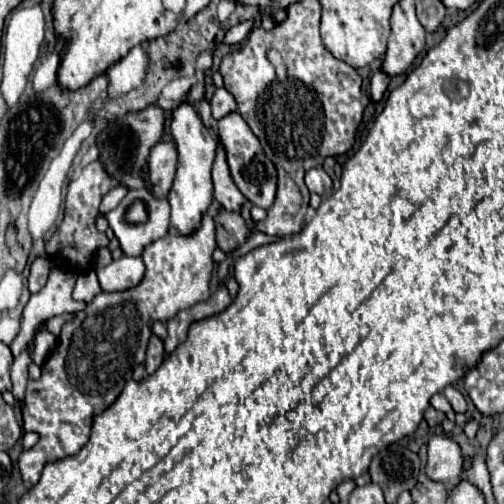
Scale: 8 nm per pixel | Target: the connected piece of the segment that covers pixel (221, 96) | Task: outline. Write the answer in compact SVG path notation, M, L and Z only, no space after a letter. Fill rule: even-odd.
M217 88L215 94L211 96L211 114L213 114L213 118L219 120L219 118L223 118L225 114L229 114L233 110L235 110L233 96L225 88Z

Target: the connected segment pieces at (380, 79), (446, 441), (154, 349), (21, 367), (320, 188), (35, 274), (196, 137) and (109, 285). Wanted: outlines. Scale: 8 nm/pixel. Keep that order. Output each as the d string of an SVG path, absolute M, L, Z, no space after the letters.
M377 68L377 70L373 72L373 78L371 78L371 98L373 98L375 102L381 100L387 84L389 84L389 76L383 72L383 68Z
M431 434L427 458L427 476L431 480L451 486L459 480L463 464L465 456L461 452L461 446L453 438L449 438L447 434Z
M153 334L151 340L149 340L149 348L147 348L147 360L145 360L145 370L147 374L153 374L159 364L165 360L165 354L163 354L163 342Z
M25 350L21 356L15 358L15 362L11 366L11 380L13 380L11 392L19 406L23 406L23 402L25 402L25 390L27 390L27 380L29 380L29 374L27 374L29 362L31 362L31 356L29 356L29 350Z
M311 168L307 174L305 174L305 184L309 188L309 192L315 192L319 194L321 198L329 196L331 194L331 178L325 174L323 168Z
M49 256L37 258L37 260L31 264L31 274L29 274L29 292L31 292L31 294L37 294L37 292L45 286L51 268L53 268L53 262L51 262Z
M183 100L169 118L169 130L171 130L171 140L177 148L177 172L173 180L173 188L169 192L169 204L171 204L171 224L181 232L189 234L193 232L199 222L203 212L209 208L213 202L213 182L211 182L211 166L215 162L215 152L217 152L217 140L213 134L205 128L197 108L189 102Z
M121 256L119 260L101 268L97 276L105 292L117 292L117 290L127 290L127 288L137 286L143 278L143 272L145 272L145 266L141 258Z

